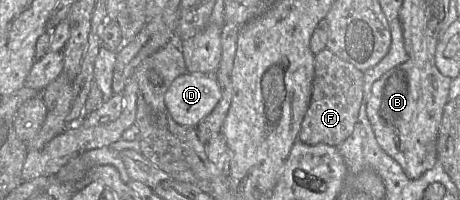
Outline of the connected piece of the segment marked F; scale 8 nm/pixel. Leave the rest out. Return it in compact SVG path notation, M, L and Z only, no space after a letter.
M323 49L314 57L314 78L309 107L301 123L298 140L311 146L326 144L337 147L353 132L358 119L363 98L364 74L352 64L340 59L328 49Z

